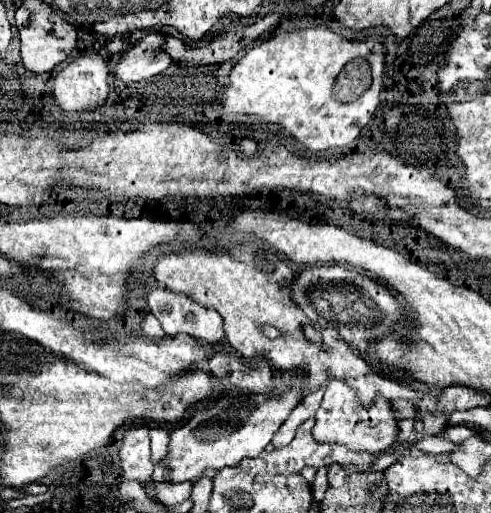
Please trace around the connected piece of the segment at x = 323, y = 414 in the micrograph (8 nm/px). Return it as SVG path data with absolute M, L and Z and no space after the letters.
M332 379L326 385L326 393L320 409L316 411L316 423L312 435L318 443L338 443L338 445L346 445L352 451L366 451L370 455L378 455L380 451L390 449L396 441L398 421L394 419L394 413L396 411L392 409L392 405L382 397L376 397L372 407L368 409L362 407L348 383Z

